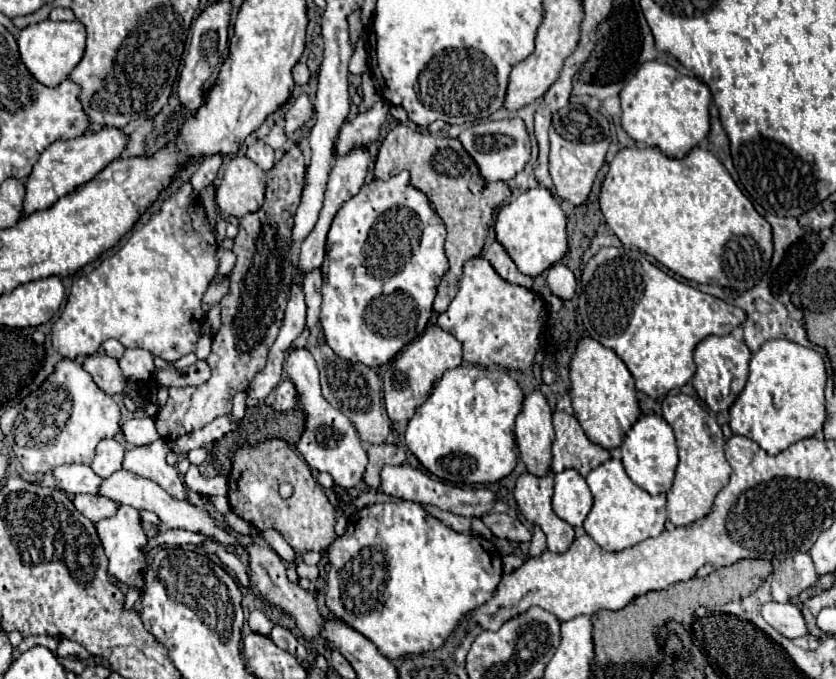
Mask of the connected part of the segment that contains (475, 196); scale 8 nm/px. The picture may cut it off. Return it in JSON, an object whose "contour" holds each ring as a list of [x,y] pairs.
{"contour":[[[396,125],[394,129],[390,129],[386,139],[382,141],[382,147],[378,151],[378,159],[374,165],[374,177],[388,179],[400,171],[410,173],[410,185],[422,191],[432,201],[432,205],[436,207],[436,213],[440,215],[448,231],[446,257],[448,257],[450,269],[444,275],[442,283],[438,285],[438,293],[434,299],[434,311],[444,313],[458,291],[458,279],[462,275],[464,263],[480,255],[484,247],[486,231],[494,221],[494,209],[510,195],[510,189],[502,181],[488,185],[480,177],[474,159],[464,151],[458,139],[432,137],[428,133],[414,131],[408,125]]]}

